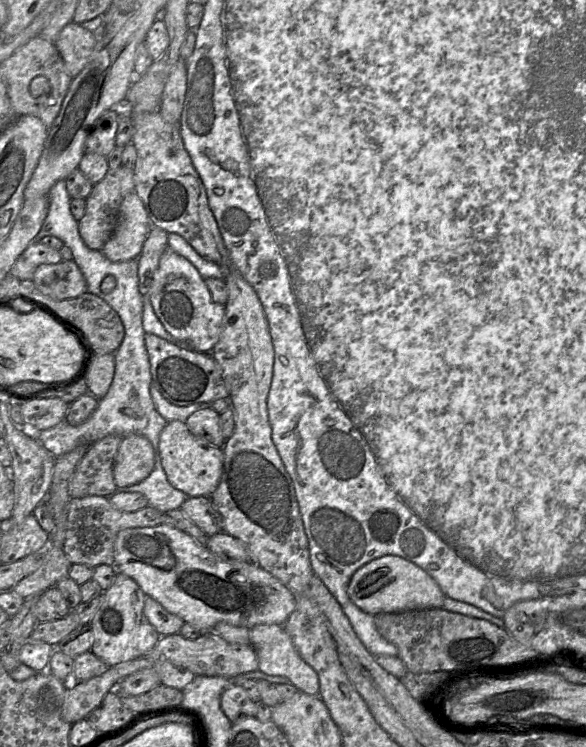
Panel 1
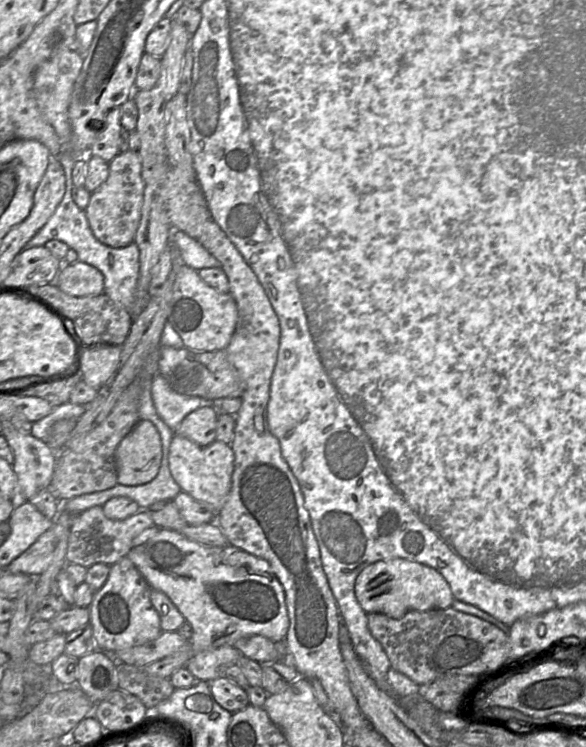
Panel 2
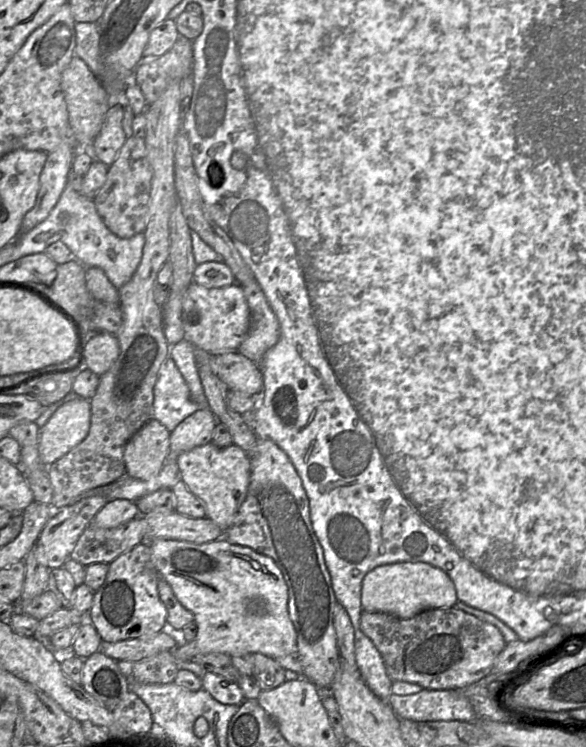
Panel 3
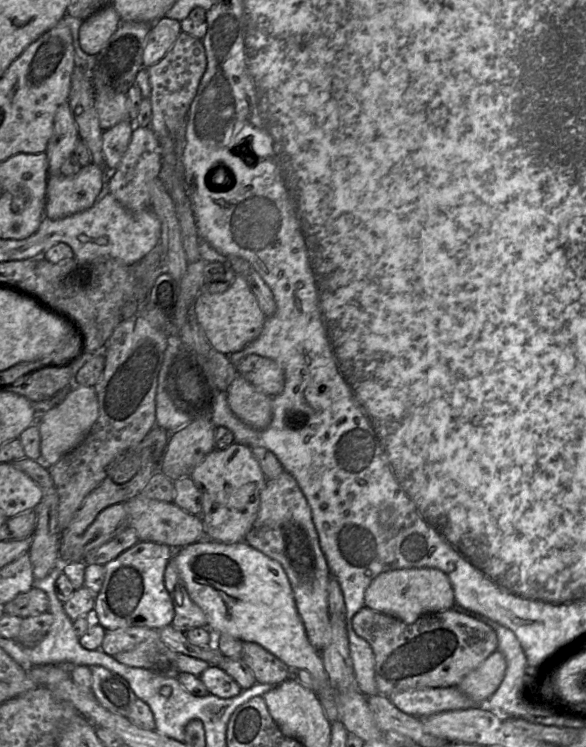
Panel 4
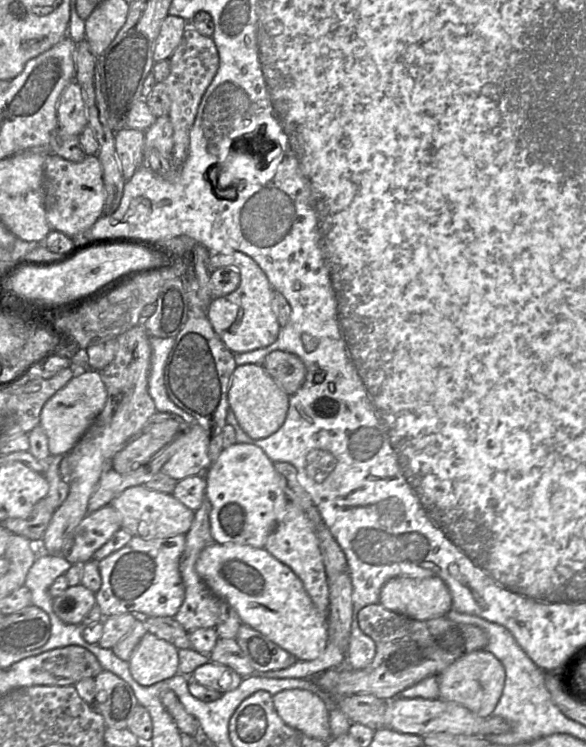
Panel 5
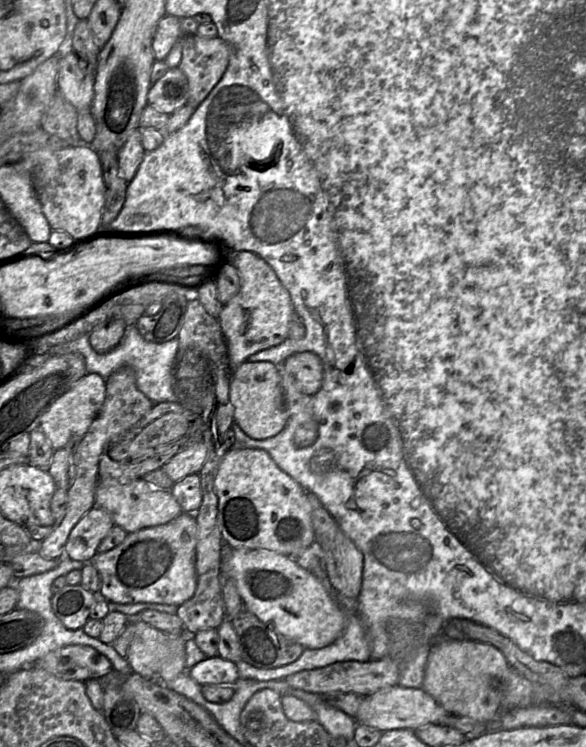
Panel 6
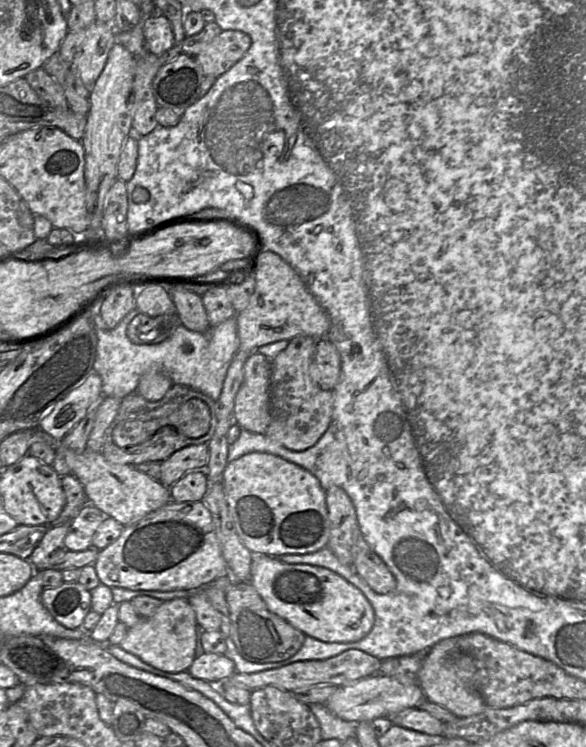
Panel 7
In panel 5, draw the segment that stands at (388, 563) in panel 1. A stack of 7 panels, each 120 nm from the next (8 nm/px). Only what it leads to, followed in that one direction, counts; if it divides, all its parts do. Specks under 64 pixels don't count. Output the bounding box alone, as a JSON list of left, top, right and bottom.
[379,577,452,620]

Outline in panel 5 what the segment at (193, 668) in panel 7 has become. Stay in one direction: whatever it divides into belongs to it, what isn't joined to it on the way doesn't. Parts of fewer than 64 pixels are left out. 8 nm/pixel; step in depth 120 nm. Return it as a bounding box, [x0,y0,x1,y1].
[191,661,243,694]

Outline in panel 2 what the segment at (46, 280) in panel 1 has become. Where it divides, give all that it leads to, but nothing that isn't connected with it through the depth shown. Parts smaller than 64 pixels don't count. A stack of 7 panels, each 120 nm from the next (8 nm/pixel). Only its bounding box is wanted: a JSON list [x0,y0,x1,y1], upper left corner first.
[54,261,104,297]

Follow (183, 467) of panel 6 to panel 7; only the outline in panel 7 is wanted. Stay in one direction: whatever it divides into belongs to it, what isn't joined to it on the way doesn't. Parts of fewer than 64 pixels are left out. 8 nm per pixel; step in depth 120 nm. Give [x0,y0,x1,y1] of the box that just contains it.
[159,444,207,488]

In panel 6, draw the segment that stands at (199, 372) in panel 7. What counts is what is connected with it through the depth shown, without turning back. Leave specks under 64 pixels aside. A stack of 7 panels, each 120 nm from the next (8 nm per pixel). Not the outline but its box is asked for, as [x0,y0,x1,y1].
[46,325,179,404]

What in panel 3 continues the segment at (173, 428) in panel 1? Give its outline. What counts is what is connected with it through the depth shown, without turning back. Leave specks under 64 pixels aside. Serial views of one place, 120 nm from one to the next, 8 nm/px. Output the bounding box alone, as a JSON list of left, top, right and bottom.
[176,443,250,533]

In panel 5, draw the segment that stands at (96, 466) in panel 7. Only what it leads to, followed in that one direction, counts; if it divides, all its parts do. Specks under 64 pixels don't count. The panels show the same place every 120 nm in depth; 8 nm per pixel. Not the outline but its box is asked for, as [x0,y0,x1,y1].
[111,485,195,539]

